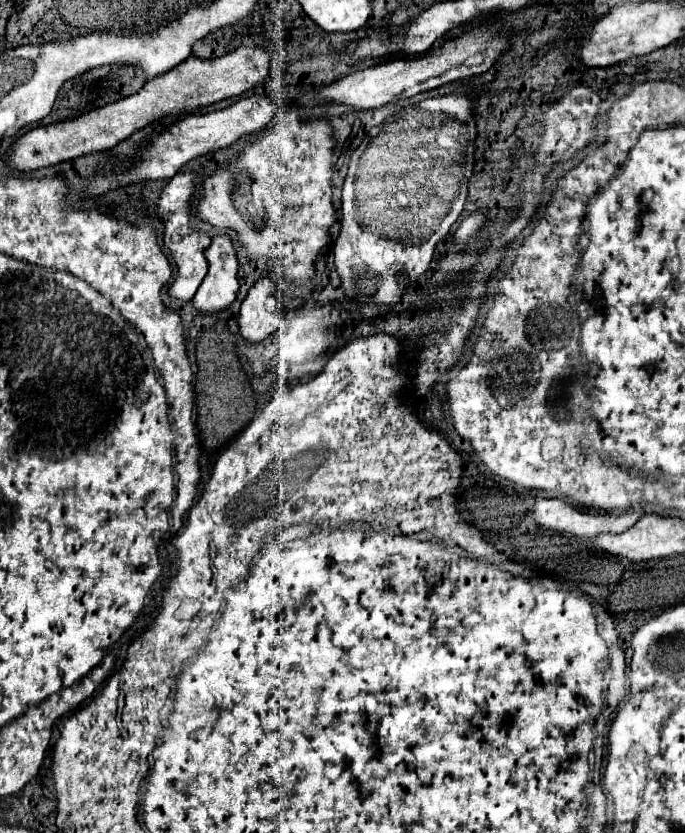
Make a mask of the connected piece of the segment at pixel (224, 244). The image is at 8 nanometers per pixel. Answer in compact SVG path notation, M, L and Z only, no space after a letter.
M216 235L204 251L208 259L208 275L198 287L192 303L196 309L212 313L228 307L238 291L238 257L228 235Z

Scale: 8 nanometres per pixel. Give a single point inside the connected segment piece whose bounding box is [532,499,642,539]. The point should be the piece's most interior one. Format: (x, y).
(554, 514)

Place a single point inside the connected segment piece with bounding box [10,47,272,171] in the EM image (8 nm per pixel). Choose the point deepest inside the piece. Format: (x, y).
(195, 82)

